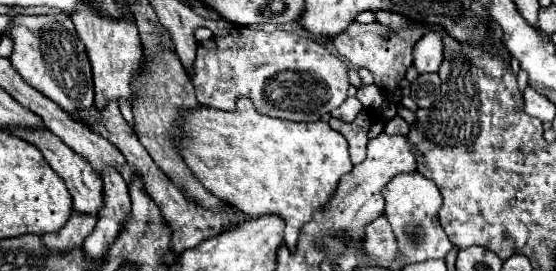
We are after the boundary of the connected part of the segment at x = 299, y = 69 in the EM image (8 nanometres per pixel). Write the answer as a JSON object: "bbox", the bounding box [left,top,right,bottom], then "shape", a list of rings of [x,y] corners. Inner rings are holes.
{"bbox":[192,27,348,121],"shape":[[[234,27],[226,37],[198,43],[192,85],[200,105],[232,111],[238,97],[250,97],[254,107],[288,121],[318,121],[348,97],[348,67],[320,43],[290,31],[258,31]]]}

